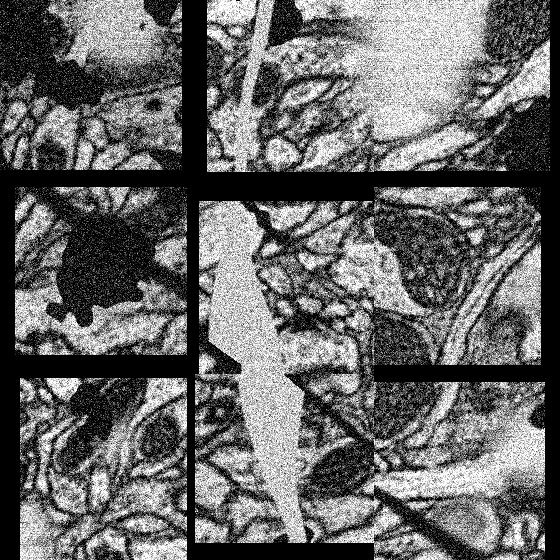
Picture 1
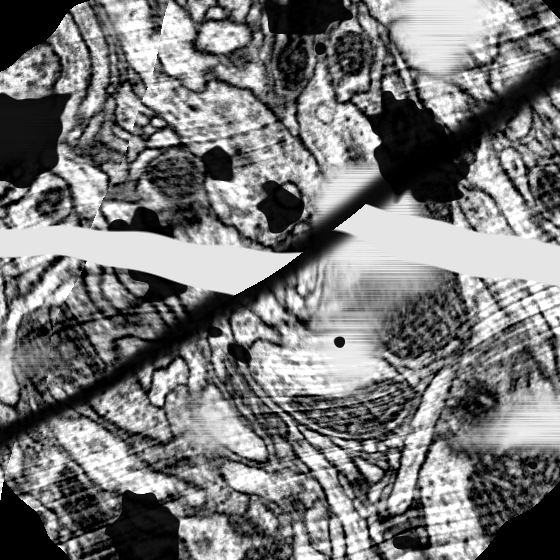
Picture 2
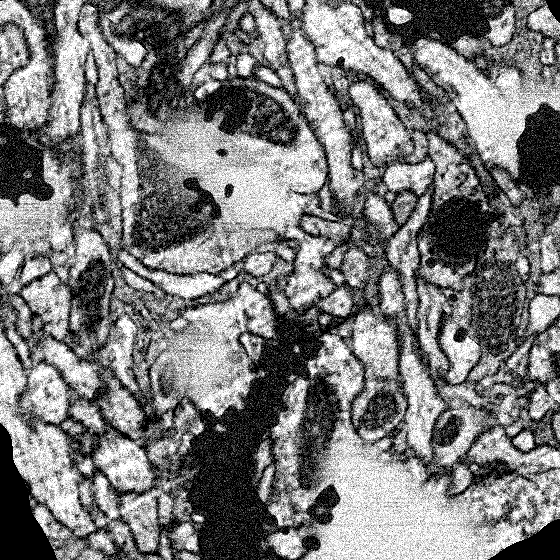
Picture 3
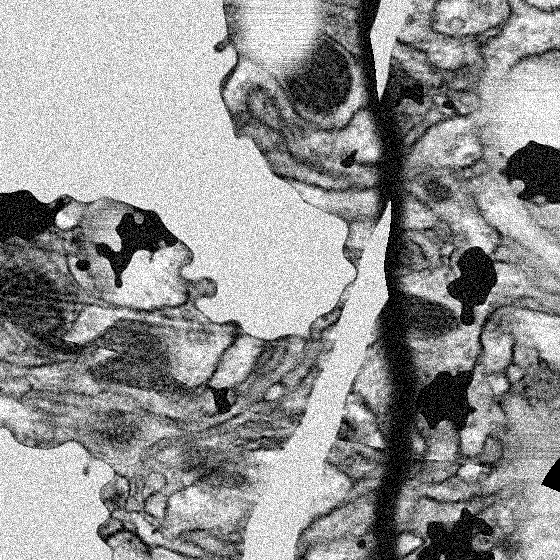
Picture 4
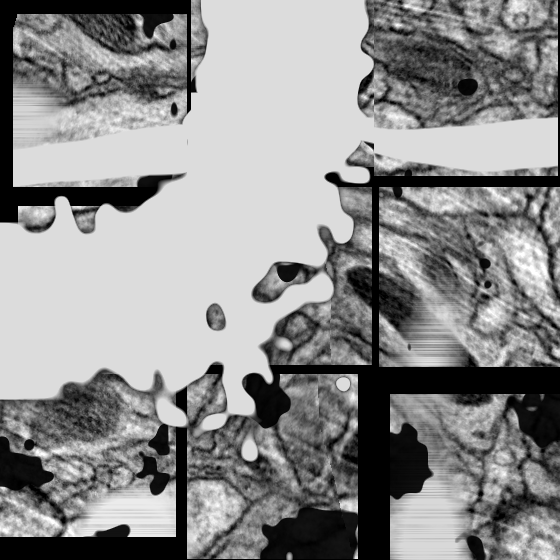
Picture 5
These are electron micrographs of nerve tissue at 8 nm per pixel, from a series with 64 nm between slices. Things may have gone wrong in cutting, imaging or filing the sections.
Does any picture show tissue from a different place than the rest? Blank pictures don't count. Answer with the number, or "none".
none

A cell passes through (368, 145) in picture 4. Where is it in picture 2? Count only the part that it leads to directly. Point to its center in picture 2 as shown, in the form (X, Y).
(107, 291)

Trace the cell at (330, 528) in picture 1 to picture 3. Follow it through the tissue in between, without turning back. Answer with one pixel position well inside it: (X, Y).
(83, 380)

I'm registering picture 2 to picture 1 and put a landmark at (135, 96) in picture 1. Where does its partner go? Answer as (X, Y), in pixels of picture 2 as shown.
(73, 313)

